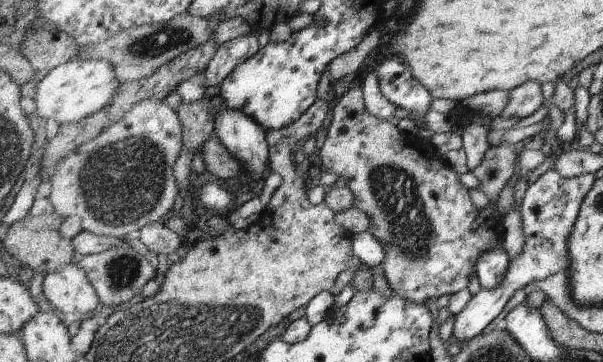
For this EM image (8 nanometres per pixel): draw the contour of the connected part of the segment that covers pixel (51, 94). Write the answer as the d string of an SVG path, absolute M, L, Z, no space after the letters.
M73 59L67 64L58 66L39 82L37 111L34 117L53 118L61 126L85 120L101 112L106 106L112 105L122 84L116 66L110 60Z

